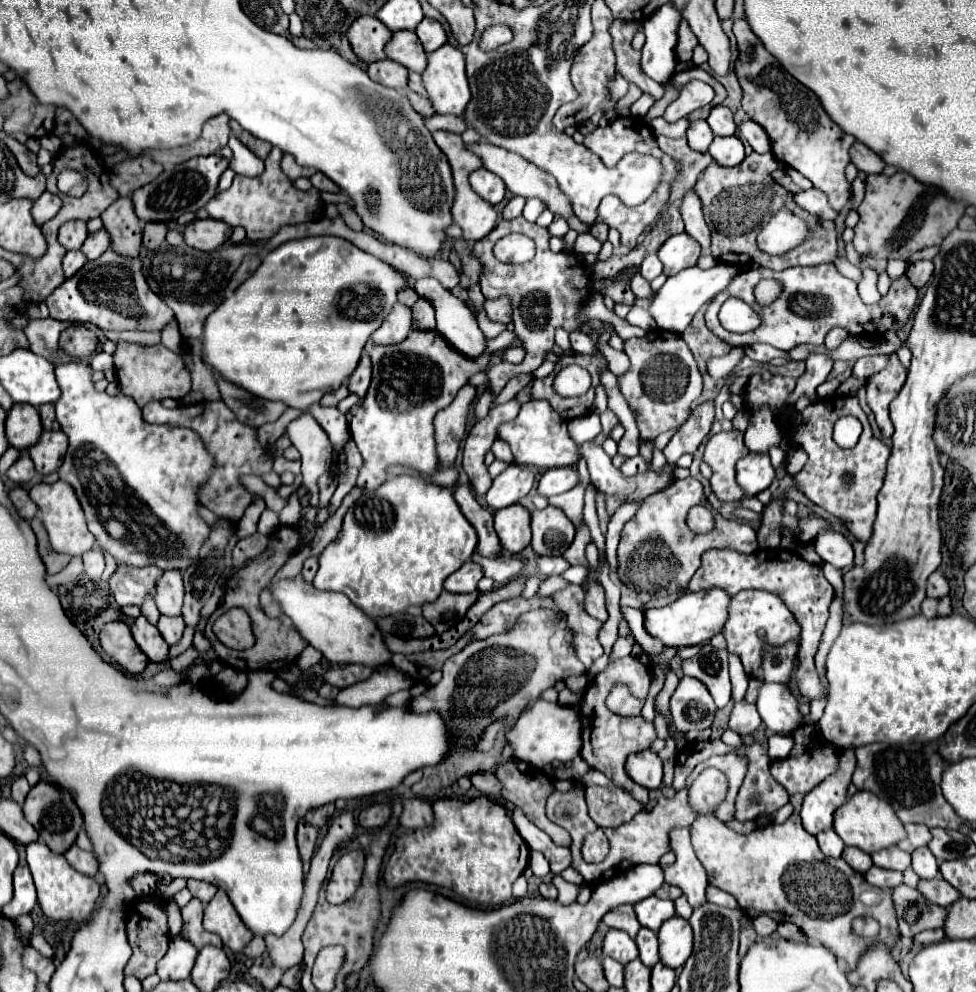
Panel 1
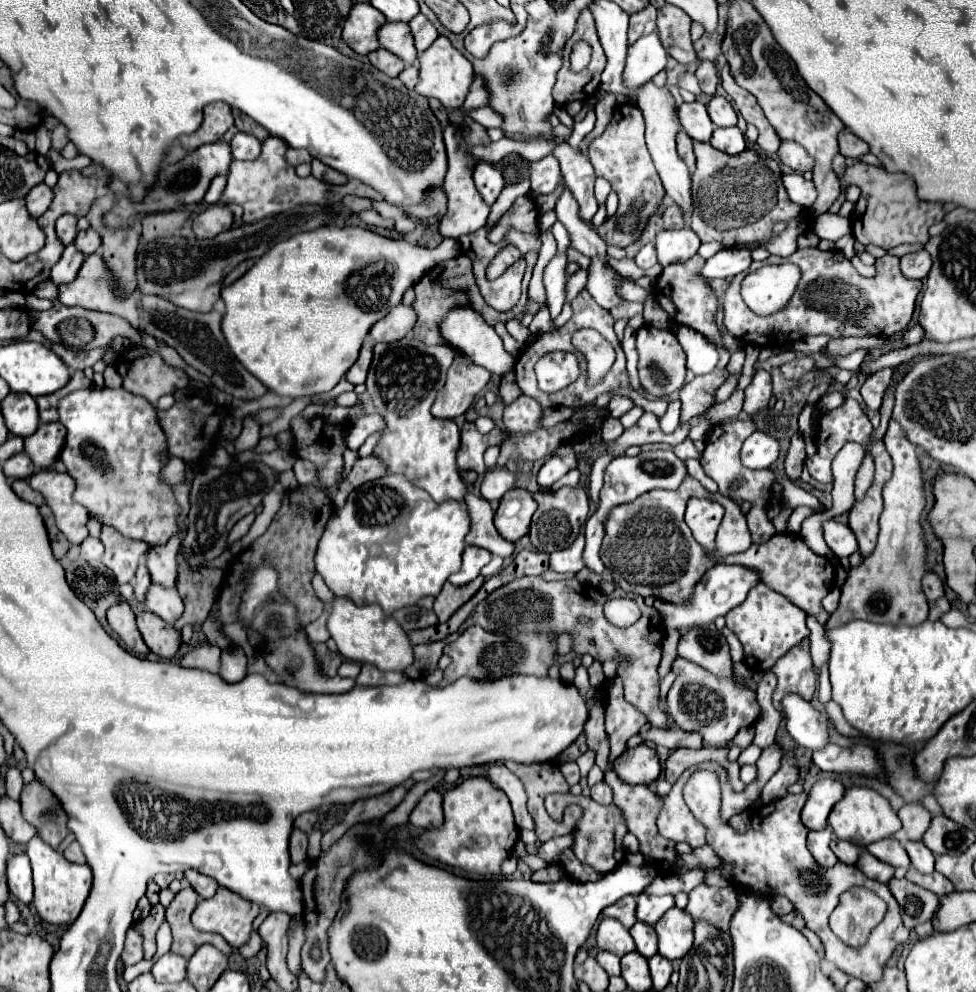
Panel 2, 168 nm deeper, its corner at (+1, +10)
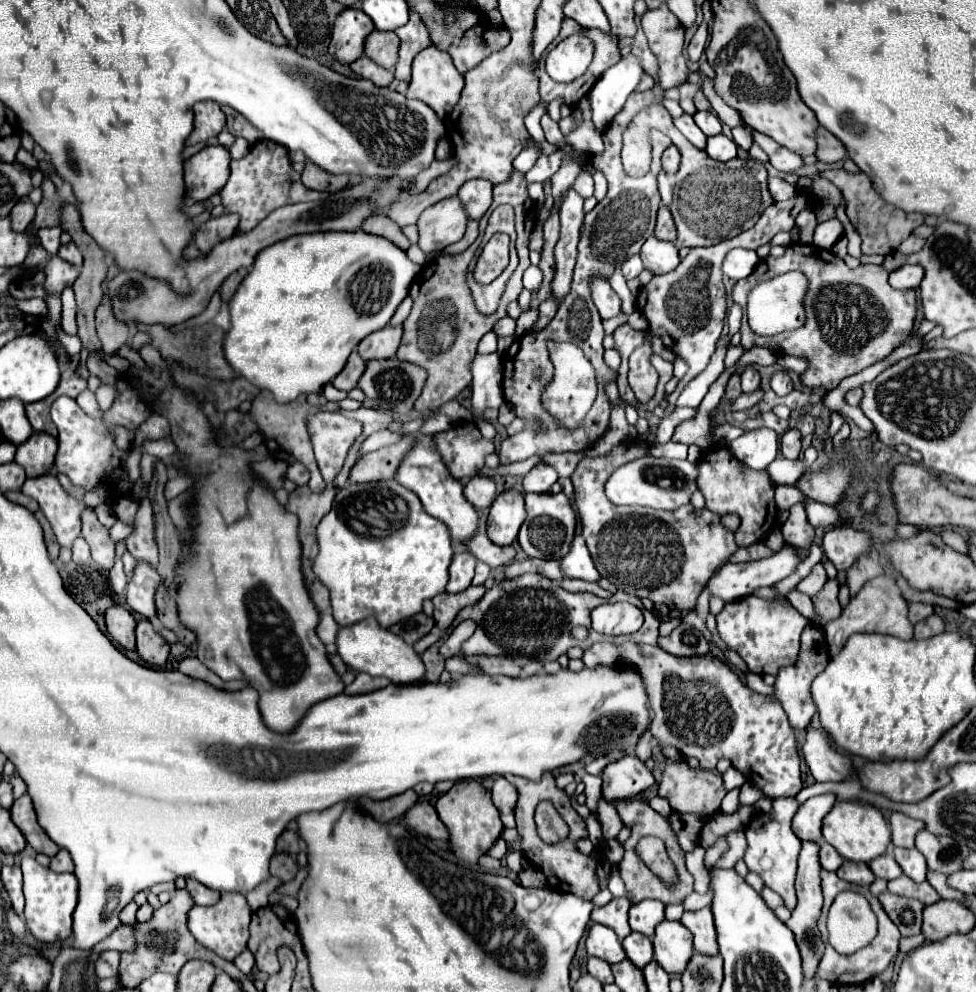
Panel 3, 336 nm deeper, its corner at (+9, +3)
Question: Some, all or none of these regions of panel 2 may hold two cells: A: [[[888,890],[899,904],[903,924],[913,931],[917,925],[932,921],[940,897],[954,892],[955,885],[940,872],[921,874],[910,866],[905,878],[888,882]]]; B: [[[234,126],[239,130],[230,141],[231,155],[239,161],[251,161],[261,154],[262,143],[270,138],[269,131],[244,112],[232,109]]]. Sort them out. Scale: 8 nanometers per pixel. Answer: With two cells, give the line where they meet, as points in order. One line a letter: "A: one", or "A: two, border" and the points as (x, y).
A: two, border (906, 876), (912, 882), (930, 889), (939, 897)
B: two, border (239, 131), (242, 130), (250, 133), (262, 142)

